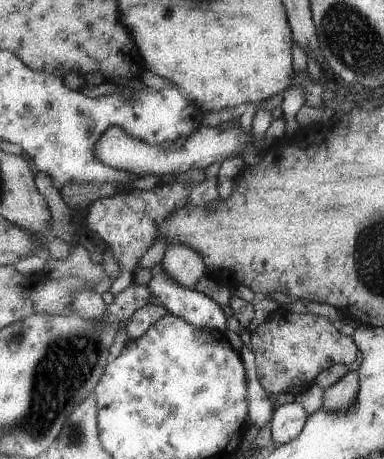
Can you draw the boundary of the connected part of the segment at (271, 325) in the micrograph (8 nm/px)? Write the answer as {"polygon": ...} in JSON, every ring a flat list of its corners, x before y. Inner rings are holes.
{"polygon":[[277,309,250,333,250,344,254,353,257,381,261,387,275,395,279,392,301,392,313,384,314,377,326,367,348,364,355,359,357,349,352,337,341,335,324,316,294,314]]}

